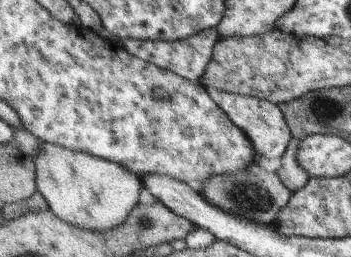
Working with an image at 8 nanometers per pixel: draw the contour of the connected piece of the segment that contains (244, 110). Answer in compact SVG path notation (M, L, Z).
M208 88L208 92L222 111L249 137L250 143L257 154L257 157L264 161L272 161L282 157L288 143L292 139L289 124L281 112L281 106L266 100L252 96L241 96L240 94L229 94L216 88Z

